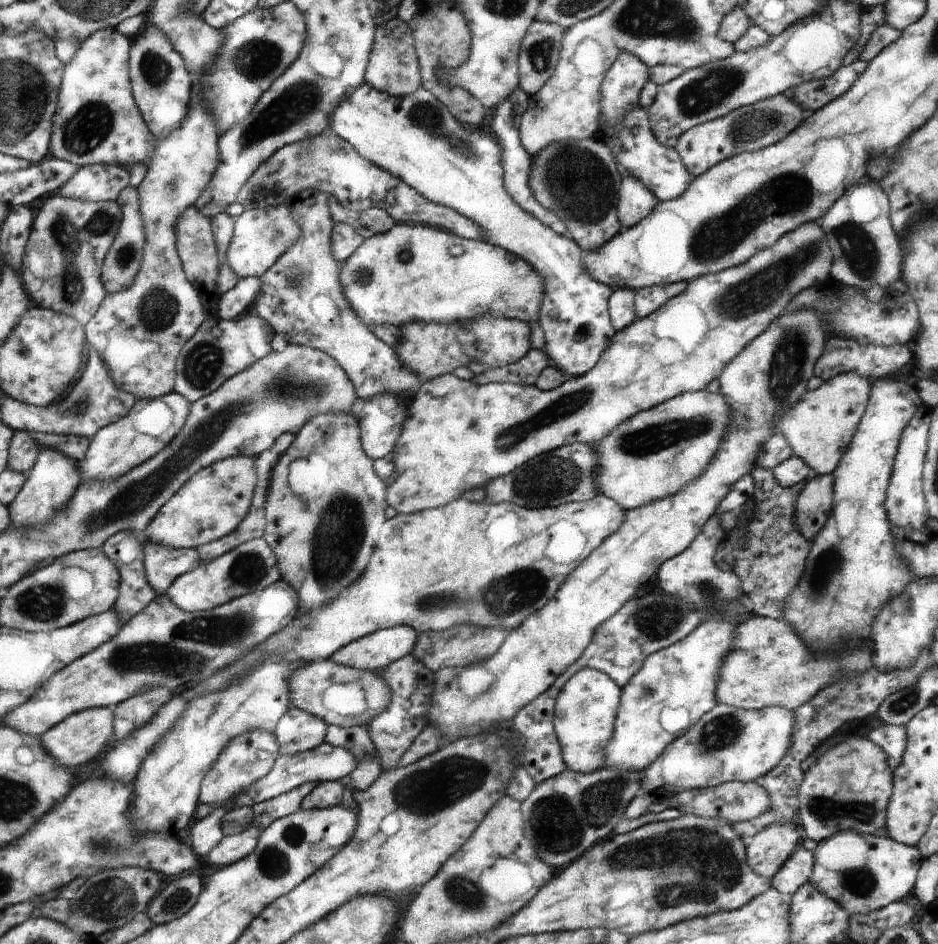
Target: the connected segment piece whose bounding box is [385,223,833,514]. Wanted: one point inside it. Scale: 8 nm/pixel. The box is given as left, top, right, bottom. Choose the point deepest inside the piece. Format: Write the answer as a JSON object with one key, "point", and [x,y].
{"point":[458,436]}

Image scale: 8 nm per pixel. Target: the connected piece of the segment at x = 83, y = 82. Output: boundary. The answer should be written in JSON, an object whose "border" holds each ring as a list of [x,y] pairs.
{"border":[[[118,28],[103,29],[84,41],[77,55],[65,66],[58,113],[54,118],[51,156],[66,158],[79,169],[94,164],[130,167],[143,162],[151,165],[159,138],[153,134],[134,100],[130,78],[132,46],[134,40],[121,34]]]}

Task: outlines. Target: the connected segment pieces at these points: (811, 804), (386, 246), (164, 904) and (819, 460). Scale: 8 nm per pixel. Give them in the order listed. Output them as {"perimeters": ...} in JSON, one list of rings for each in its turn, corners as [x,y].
{"perimeters":[[[[850,736],[848,740],[842,740],[842,742],[834,744],[834,746],[830,746],[823,756],[813,763],[808,771],[805,771],[804,780],[801,783],[800,791],[798,792],[798,805],[800,807],[797,811],[796,821],[800,823],[805,838],[811,838],[817,843],[837,835],[836,832],[840,833],[843,831],[853,831],[859,836],[877,835],[878,830],[884,828],[884,820],[888,820],[886,817],[886,808],[889,808],[891,800],[890,794],[893,794],[892,770],[889,768],[888,756],[885,754],[884,750],[880,749],[873,741],[870,741],[869,739],[866,740],[866,738],[862,738],[862,736]]],[[[397,223],[383,234],[364,239],[341,264],[340,280],[346,301],[371,329],[382,324],[404,327],[410,322],[465,324],[487,317],[532,323],[539,321],[543,298],[541,277],[524,260],[488,241],[464,239],[440,227],[415,223]]],[[[184,876],[172,882],[160,892],[148,909],[148,914],[156,925],[164,925],[182,919],[201,899],[206,882],[200,876]]],[[[846,372],[825,381],[775,420],[776,434],[788,441],[793,455],[800,457],[817,475],[831,474],[847,452],[869,400],[871,383],[856,372]]]]}

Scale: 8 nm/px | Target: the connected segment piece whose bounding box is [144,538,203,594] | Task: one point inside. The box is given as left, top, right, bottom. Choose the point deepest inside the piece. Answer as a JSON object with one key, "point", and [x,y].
{"point":[165,565]}

